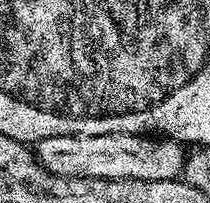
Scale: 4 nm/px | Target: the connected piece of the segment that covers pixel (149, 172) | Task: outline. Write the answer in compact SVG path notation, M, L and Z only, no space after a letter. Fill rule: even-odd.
M110 132L96 136L61 134L40 140L34 145L33 151L35 159L46 172L61 178L174 180L182 173L185 159L185 148L180 141L134 132Z

